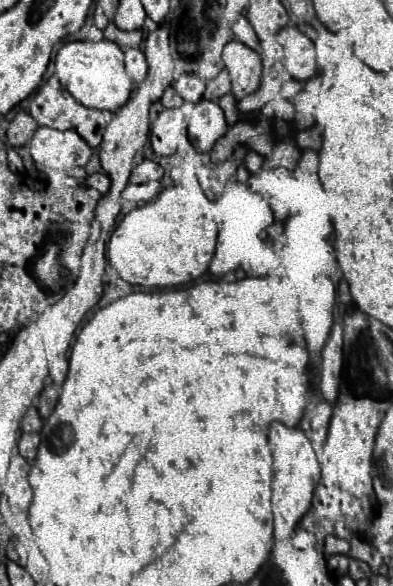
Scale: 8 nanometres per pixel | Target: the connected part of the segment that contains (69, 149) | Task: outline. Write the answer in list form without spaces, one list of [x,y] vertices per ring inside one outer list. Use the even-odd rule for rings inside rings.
[[[40,126],[28,142],[28,152],[36,164],[52,170],[72,170],[86,166],[92,148],[76,134],[76,130],[54,130]]]

